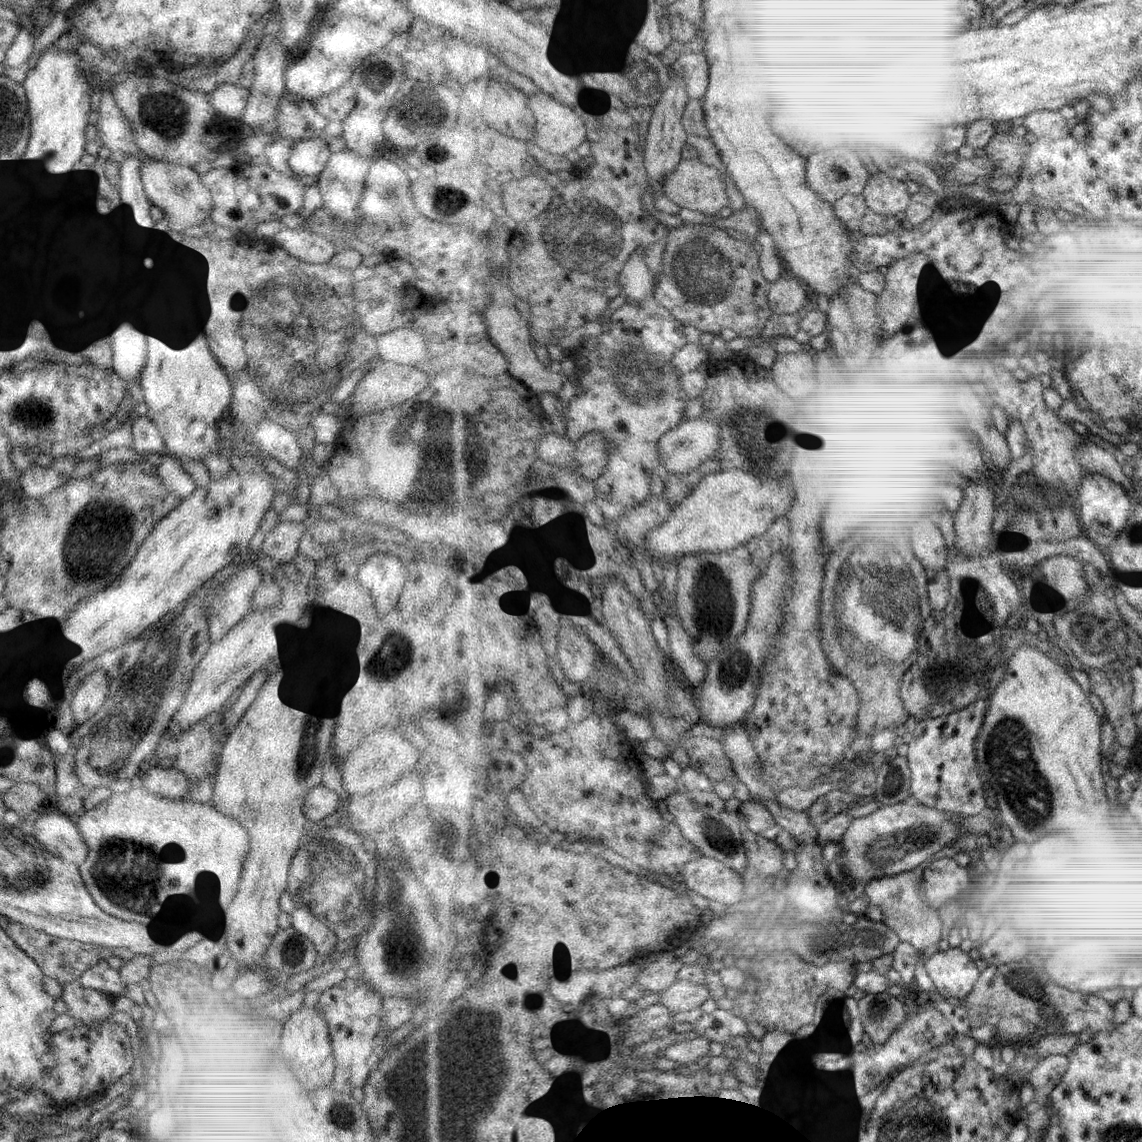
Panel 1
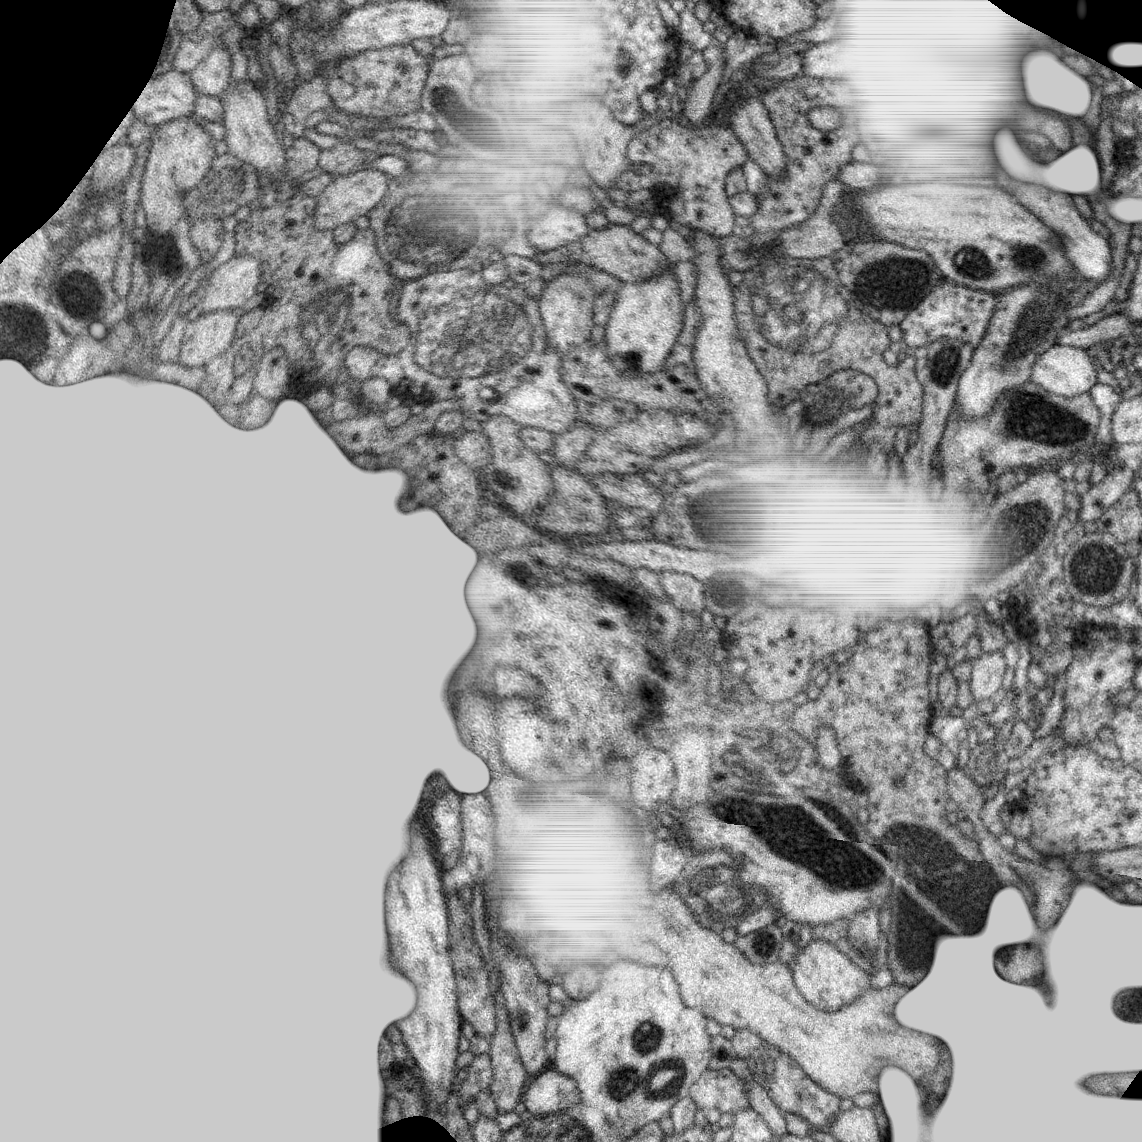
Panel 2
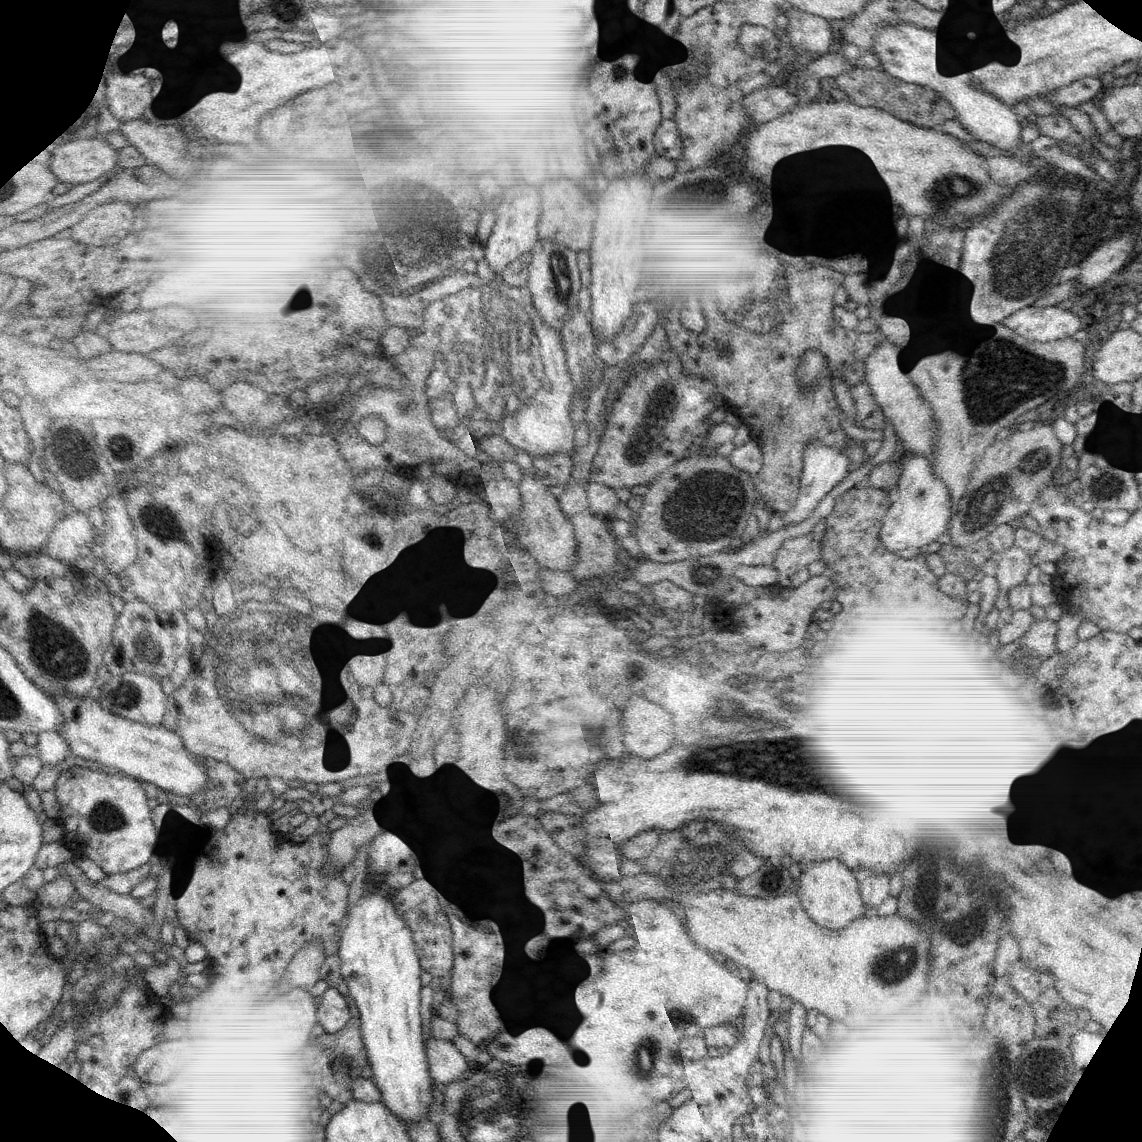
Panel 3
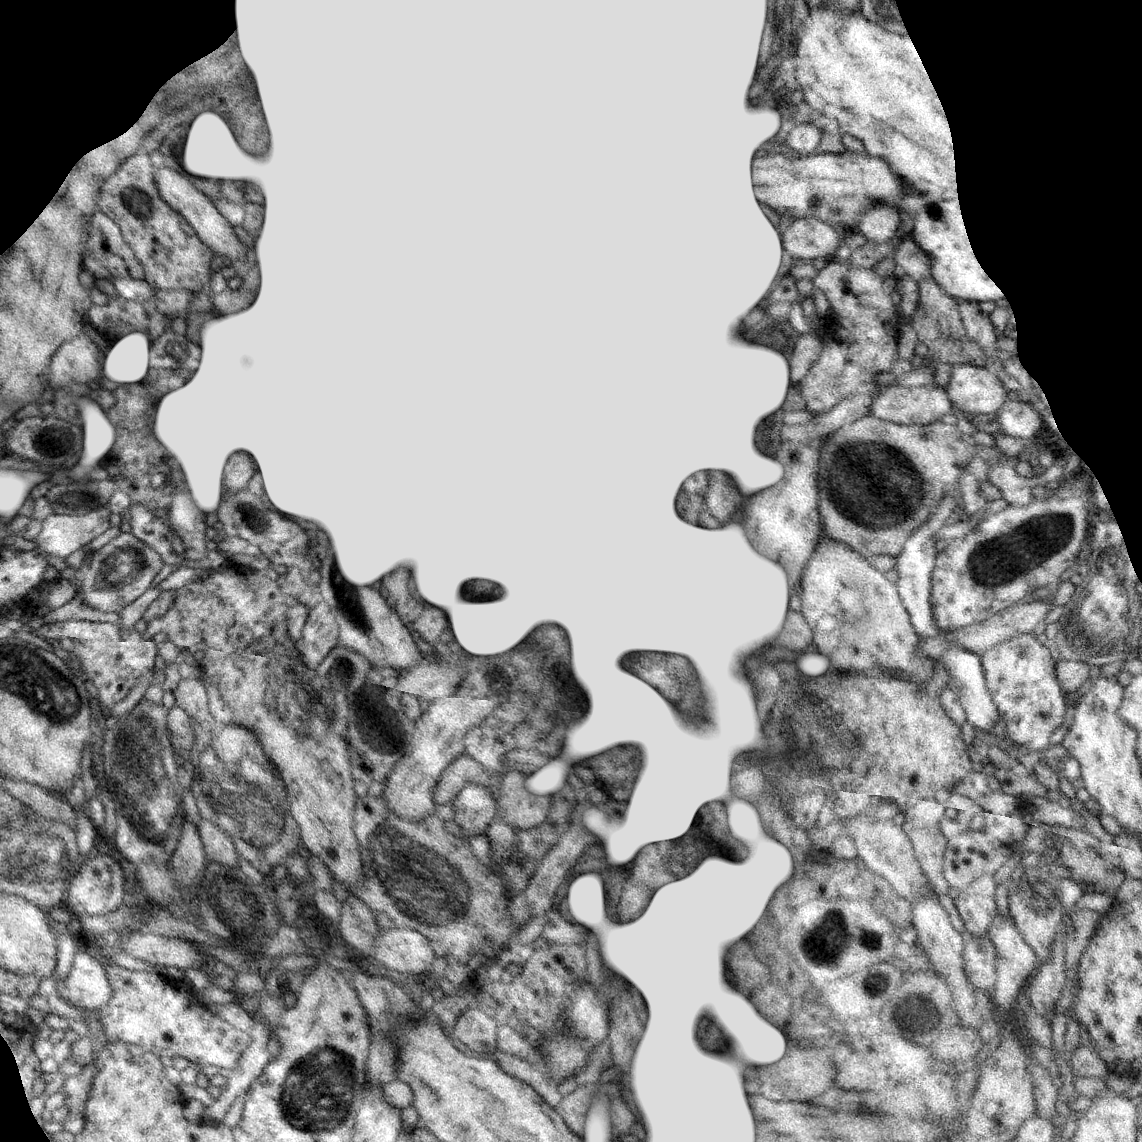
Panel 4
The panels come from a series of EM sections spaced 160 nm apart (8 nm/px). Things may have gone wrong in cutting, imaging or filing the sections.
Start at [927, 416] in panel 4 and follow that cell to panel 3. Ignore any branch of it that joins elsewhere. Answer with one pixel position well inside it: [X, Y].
[333, 1012]

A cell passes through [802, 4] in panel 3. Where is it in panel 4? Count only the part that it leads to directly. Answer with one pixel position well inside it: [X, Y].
[11, 935]

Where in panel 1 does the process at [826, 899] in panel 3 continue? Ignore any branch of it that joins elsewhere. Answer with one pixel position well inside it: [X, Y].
[306, 1044]

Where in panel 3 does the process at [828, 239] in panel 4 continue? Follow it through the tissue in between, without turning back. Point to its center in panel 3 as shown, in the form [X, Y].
[521, 1045]

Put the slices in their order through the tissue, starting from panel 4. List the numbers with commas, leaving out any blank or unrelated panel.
4, 1, 2, 3

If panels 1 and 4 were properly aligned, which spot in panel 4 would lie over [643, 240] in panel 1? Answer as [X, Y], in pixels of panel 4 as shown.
[627, 1029]

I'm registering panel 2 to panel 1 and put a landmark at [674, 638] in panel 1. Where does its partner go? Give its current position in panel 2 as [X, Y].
[703, 485]

